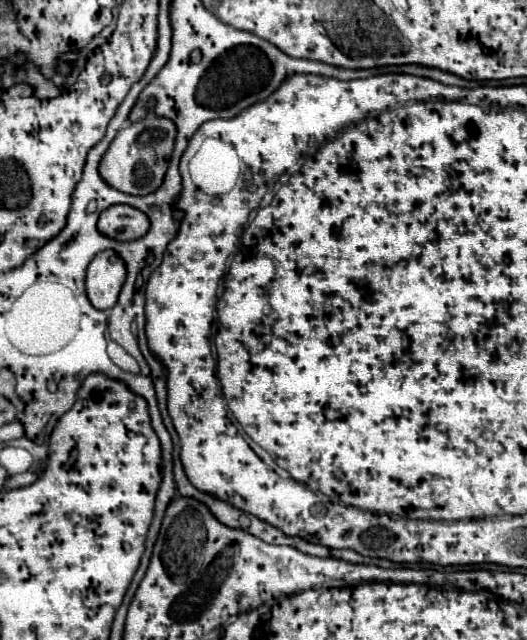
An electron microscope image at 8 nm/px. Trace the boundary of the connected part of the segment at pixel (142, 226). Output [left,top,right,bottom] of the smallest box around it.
[99,205,149,241]

